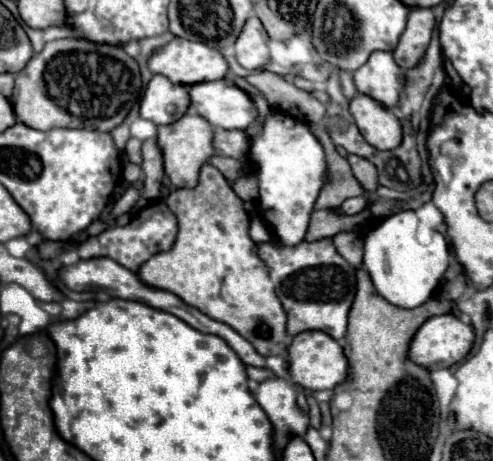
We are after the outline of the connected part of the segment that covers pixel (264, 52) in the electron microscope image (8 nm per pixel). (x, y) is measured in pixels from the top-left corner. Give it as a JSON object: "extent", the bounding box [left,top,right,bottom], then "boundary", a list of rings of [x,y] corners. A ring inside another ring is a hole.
{"extent":[234,16,270,70],"boundary":[[[250,16],[234,44],[236,50],[236,60],[246,68],[246,70],[262,70],[264,64],[270,60],[268,52],[268,34],[260,20],[256,16]]]}

